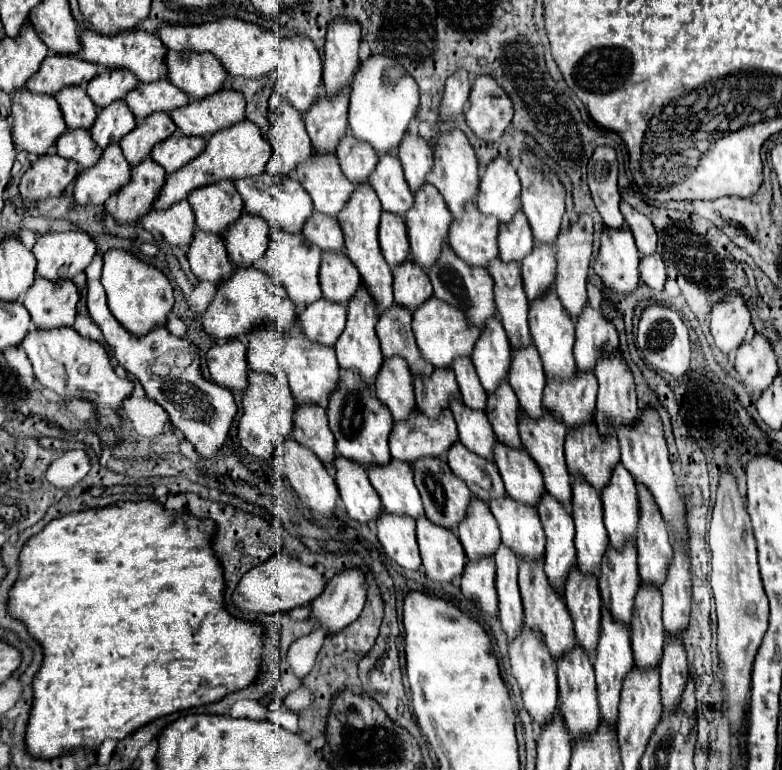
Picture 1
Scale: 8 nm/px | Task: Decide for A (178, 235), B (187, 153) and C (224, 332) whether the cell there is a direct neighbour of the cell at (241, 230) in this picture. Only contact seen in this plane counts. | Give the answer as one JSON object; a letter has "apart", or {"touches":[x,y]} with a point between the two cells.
{"A":"apart","B":"apart","C":{"touches":[243,266]}}

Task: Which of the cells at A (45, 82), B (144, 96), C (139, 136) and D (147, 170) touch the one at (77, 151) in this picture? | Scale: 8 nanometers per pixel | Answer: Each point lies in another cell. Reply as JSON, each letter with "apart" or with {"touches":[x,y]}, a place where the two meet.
{"A":"apart","B":"apart","C":"apart","D":"apart"}

